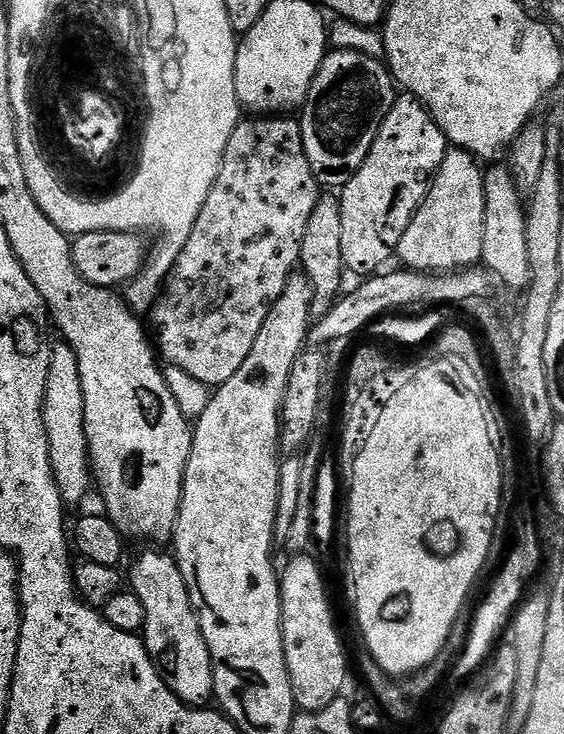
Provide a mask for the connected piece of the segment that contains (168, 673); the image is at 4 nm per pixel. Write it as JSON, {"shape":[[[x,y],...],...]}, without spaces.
{"shape":[[[148,550],[132,564],[132,573],[127,573],[126,580],[130,583],[130,590],[142,602],[142,610],[146,610],[146,622],[142,629],[142,639],[150,658],[156,663],[156,669],[175,696],[183,702],[193,706],[204,706],[207,700],[214,696],[214,670],[210,650],[206,646],[206,638],[202,638],[202,626],[196,617],[194,606],[190,602],[190,594],[186,582],[182,578],[182,570],[176,564],[175,555],[164,553],[164,550]]]}

